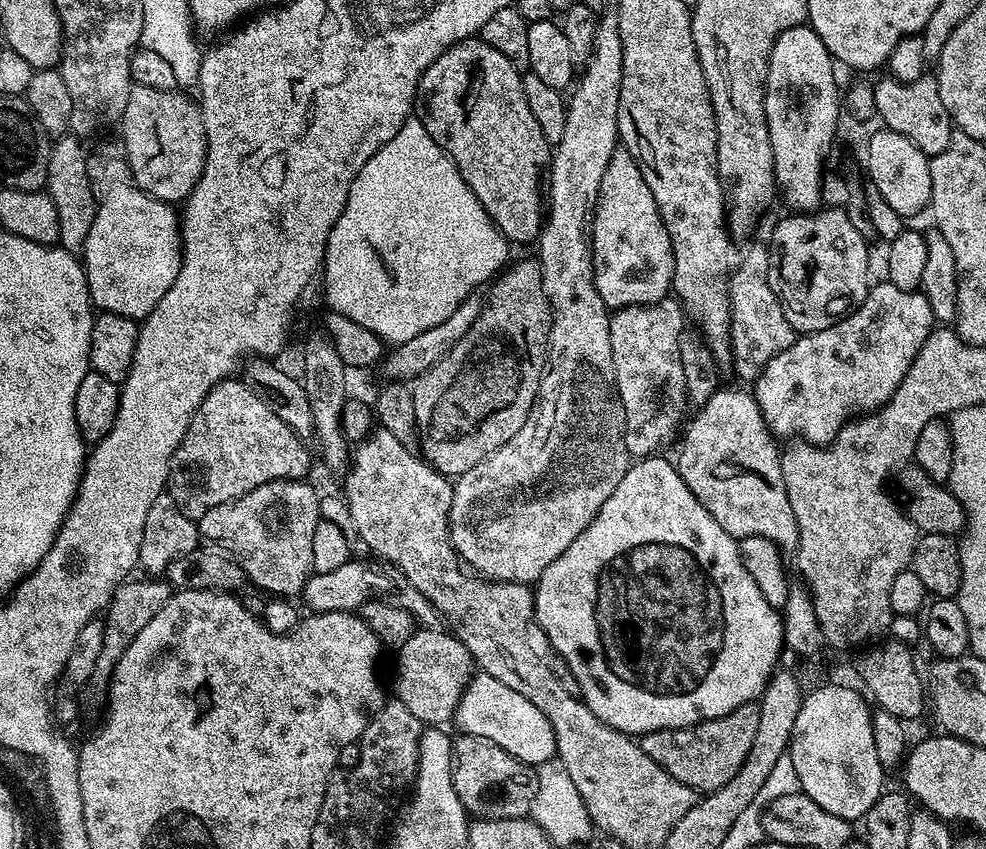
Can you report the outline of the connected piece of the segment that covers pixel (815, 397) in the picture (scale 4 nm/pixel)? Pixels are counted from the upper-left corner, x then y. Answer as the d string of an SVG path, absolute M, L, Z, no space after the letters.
M881 282L881 284L873 283L869 287L862 306L855 308L849 316L842 318L834 326L826 326L826 330L797 335L796 340L789 348L782 350L782 354L770 358L770 362L766 362L762 374L754 382L754 395L762 412L762 418L768 424L768 429L777 438L792 436L788 438L799 438L805 444L819 444L821 446L830 443L844 429L844 425L857 414L875 411L881 405L888 403L888 400L894 394L894 390L898 390L898 386L902 386L902 378L906 378L906 370L910 370L910 366L914 362L918 350L922 350L926 338L933 331L934 321L932 311L930 310L930 302L926 302L923 292L919 290L915 292L898 290L898 286L887 282Z

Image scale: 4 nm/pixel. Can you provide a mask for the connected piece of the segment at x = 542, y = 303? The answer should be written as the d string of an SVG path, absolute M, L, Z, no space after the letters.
M539 259L509 263L491 281L487 292L478 318L474 318L470 330L462 334L462 342L433 368L417 376L411 385L417 429L436 443L425 446L423 459L449 478L466 474L466 470L478 466L482 458L506 446L506 442L522 430L550 359L548 336L552 332L553 308L548 305L548 295L544 293Z

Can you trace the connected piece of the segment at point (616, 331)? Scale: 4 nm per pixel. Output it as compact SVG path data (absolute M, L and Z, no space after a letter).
M665 298L653 304L643 304L642 306L630 306L629 308L617 308L611 313L608 321L610 326L610 350L612 351L612 361L616 371L616 392L620 396L620 401L624 407L624 441L629 457L643 458L659 453L660 448L664 448L672 440L672 435L681 431L685 423L684 408L689 405L686 394L686 374L682 374L682 354L680 353L680 336L686 331L686 317L684 309L680 306L680 301L675 298Z

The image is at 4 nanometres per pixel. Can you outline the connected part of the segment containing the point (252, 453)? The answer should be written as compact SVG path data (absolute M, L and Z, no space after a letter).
M229 378L220 381L206 394L198 410L190 418L190 426L170 458L166 492L172 496L182 514L199 518L206 510L244 496L250 490L271 480L304 480L312 460L308 457L309 445L270 410L270 406L247 383Z

